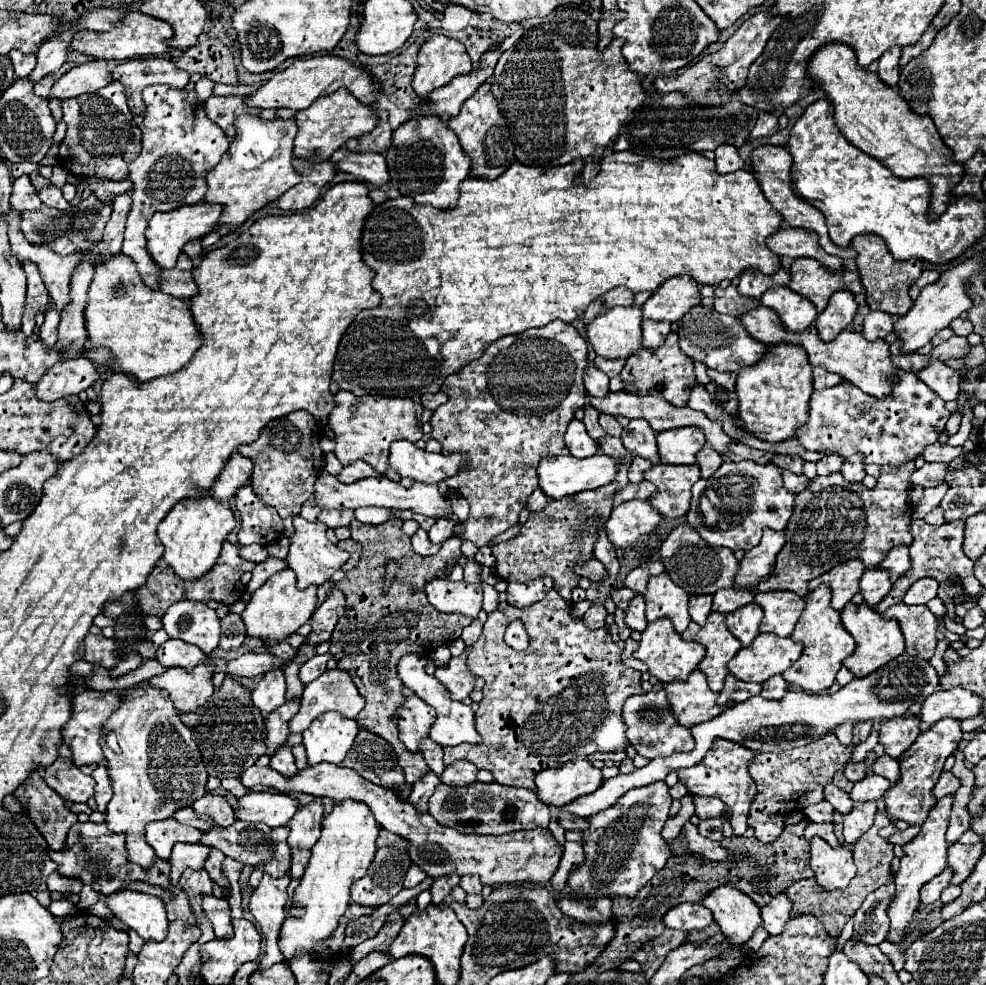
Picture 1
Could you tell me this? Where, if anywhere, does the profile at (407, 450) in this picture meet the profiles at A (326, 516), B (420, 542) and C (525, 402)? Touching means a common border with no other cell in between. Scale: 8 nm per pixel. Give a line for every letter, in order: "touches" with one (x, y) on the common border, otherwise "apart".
A: apart
B: apart
C: touches (459, 468)

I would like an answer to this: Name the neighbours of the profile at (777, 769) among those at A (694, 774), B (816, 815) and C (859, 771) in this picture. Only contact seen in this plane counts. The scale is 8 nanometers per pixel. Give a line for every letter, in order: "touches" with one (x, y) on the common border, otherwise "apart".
A: touches (749, 809)
B: touches (812, 803)
C: touches (845, 776)

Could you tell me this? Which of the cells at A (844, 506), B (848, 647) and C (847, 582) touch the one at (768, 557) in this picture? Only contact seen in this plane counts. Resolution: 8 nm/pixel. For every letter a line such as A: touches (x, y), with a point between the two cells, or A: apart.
A: touches (775, 559)
B: apart
C: apart

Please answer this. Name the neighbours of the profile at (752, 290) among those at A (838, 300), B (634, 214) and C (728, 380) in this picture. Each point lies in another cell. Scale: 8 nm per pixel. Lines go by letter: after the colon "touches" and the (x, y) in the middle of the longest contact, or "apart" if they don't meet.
A: apart
B: touches (760, 271)
C: apart

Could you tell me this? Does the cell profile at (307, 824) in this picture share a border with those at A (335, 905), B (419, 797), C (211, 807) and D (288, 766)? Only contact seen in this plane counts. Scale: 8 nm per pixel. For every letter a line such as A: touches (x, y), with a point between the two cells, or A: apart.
A: touches (319, 836)
B: apart
C: apart
D: apart

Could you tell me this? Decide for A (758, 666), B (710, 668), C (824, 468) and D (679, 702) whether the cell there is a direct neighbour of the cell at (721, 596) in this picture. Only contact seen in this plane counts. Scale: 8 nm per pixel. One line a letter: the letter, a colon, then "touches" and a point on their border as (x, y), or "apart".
A: apart
B: touches (718, 611)
C: apart
D: apart

